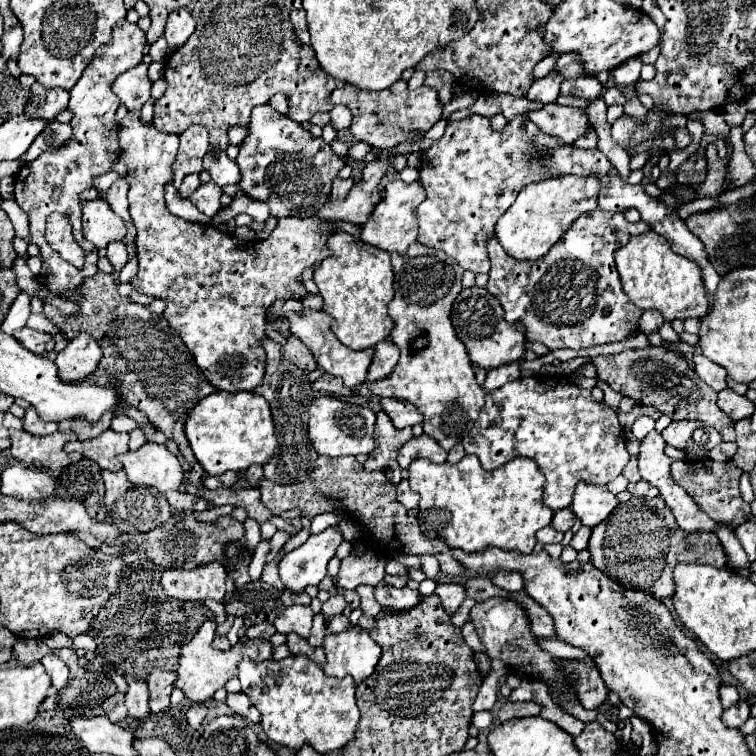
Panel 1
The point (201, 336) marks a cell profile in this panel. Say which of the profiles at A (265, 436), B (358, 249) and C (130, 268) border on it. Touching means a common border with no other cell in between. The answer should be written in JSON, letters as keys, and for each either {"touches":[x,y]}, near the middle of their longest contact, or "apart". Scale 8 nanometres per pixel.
{"A":{"touches":[234,392]},"B":{"touches":[327,248]},"C":{"touches":[136,268]}}

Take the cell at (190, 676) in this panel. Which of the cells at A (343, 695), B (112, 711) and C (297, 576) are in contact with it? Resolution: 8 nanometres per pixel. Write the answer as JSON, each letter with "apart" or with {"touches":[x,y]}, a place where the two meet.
{"A":{"touches":[254,660]},"B":"apart","C":"apart"}

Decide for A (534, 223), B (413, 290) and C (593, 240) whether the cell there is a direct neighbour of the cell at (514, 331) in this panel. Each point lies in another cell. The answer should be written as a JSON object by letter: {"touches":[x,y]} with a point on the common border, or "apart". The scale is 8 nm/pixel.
{"A":"apart","B":{"touches":[456,332]},"C":{"touches":[504,314]}}

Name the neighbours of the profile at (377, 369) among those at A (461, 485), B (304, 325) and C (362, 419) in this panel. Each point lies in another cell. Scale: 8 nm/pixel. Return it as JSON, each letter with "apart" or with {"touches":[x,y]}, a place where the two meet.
{"A":"apart","B":{"touches":[369,365]},"C":"apart"}

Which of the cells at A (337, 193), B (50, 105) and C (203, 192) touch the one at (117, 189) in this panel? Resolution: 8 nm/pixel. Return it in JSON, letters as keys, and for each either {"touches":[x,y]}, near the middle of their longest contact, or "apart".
{"A":"apart","B":"apart","C":"apart"}

